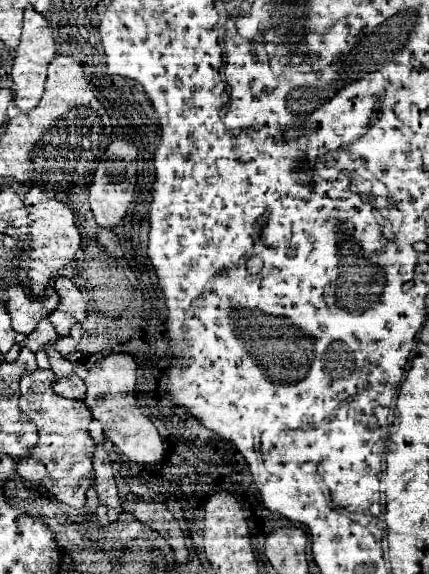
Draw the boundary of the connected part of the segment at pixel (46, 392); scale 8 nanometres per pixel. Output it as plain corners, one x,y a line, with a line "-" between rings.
33,370
33,372
25,372
21,376
21,400
19,400
19,408
21,412
31,418
37,426
39,426
39,442
35,446
35,450
31,450
31,454
27,454
27,458
19,458
17,462
17,474
35,484
35,486
45,486
53,496
57,496
59,500
63,500
65,504
73,506
73,508
83,508
85,504
85,492
93,480
93,448
95,442
89,434
89,422
93,420
89,408
85,406
83,400
69,400
59,396
53,386
55,386
55,374
51,370

